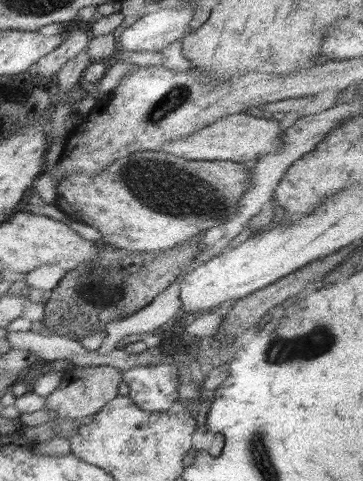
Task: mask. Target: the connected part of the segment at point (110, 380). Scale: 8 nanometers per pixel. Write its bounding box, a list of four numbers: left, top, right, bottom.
[44,365,123,440]

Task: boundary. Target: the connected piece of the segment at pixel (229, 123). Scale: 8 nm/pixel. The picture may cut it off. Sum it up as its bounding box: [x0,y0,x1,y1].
[159,112,281,163]

